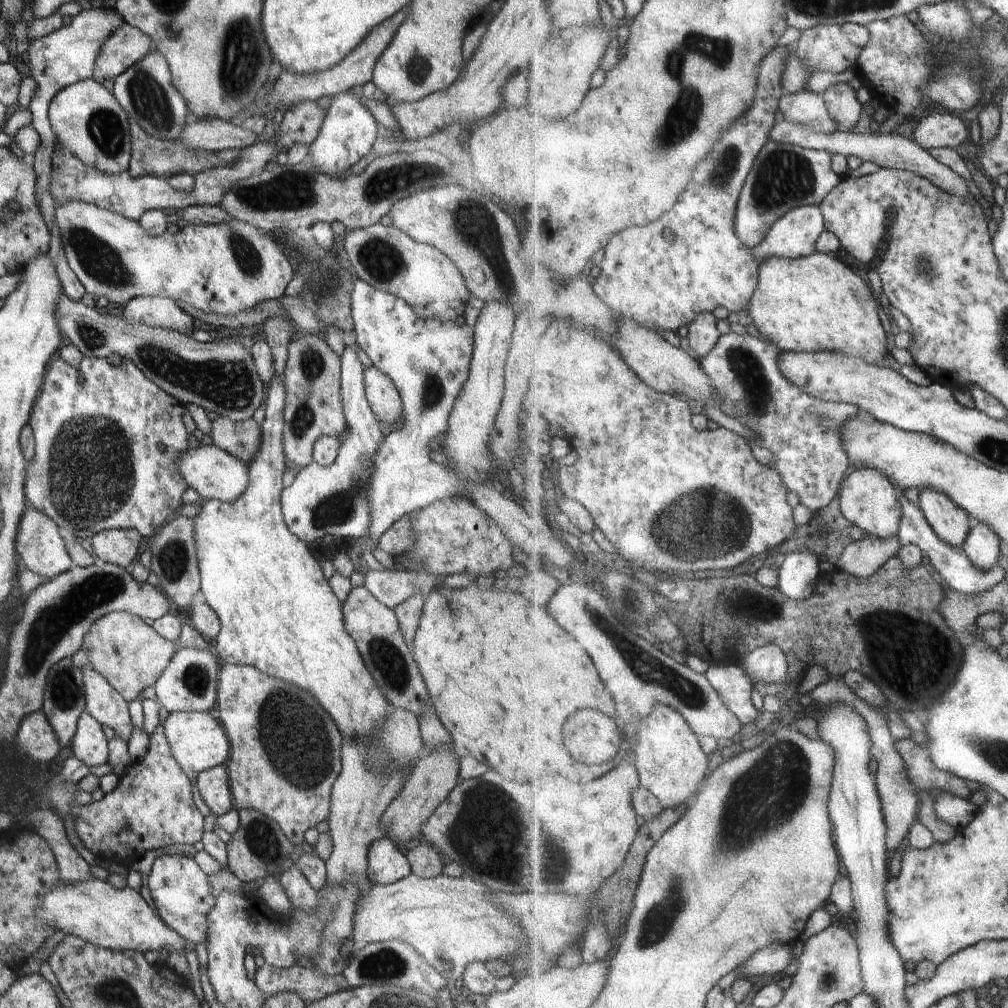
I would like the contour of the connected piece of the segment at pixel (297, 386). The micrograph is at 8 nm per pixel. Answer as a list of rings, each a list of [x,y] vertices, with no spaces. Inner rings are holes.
[[[318,334],[290,340],[284,377],[283,451],[288,460],[304,468],[312,462],[313,446],[320,436],[341,439],[347,432],[342,404],[340,357]]]

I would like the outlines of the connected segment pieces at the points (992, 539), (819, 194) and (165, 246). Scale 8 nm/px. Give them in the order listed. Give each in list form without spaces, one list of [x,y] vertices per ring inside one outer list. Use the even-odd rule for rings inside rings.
[[[978,521],[973,522],[972,534],[968,536],[965,554],[970,556],[970,560],[978,568],[982,568],[986,572],[996,568],[998,560],[1002,556],[1001,548],[1000,536],[988,524],[982,524]]]
[[[770,139],[748,176],[736,214],[736,234],[755,249],[770,234],[772,227],[793,208],[820,206],[843,182],[832,168],[832,152],[804,148]]]
[[[72,200],[66,204],[56,204],[55,209],[54,224],[60,230],[68,266],[82,282],[86,293],[97,299],[106,297],[108,302],[122,304],[141,296],[168,297],[188,303],[206,314],[232,316],[250,310],[266,299],[282,297],[288,282],[298,271],[280,241],[272,240],[265,230],[234,217],[224,224],[189,223],[176,234],[165,232],[160,236],[148,236],[137,221],[93,204]]]

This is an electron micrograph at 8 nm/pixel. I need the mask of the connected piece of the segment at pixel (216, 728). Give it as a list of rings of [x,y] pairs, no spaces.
[[[174,712],[162,724],[164,736],[172,750],[172,756],[186,772],[190,782],[197,779],[200,772],[223,765],[230,756],[230,743],[224,727],[218,722],[215,712]]]

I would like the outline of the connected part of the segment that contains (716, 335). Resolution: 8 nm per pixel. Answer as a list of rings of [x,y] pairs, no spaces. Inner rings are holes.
[[[712,312],[701,314],[690,324],[689,340],[693,350],[703,360],[716,348],[722,332],[718,328],[718,318]]]

